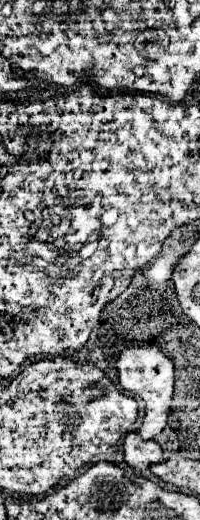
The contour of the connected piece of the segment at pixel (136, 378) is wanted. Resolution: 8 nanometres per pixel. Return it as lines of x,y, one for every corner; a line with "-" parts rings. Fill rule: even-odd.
137,346
137,348
125,348
117,360
117,372
119,372
119,384
123,390
143,398
145,402
145,418
139,428
139,434
145,440
155,438
167,424
169,418
169,406
173,396
173,384
175,384
175,366
173,362
161,352
159,346

